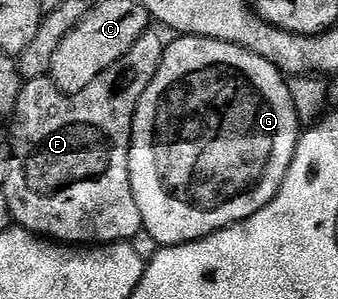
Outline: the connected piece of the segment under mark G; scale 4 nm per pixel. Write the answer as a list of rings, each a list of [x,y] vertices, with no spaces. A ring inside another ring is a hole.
[[[179,35],[171,44],[169,41],[165,45],[162,61],[156,70],[156,78],[152,78],[148,90],[144,90],[138,109],[134,112],[134,133],[130,139],[130,181],[136,206],[140,206],[143,229],[148,234],[152,234],[152,238],[156,238],[158,245],[175,248],[177,244],[196,242],[236,222],[244,222],[244,218],[252,218],[256,210],[264,210],[264,206],[268,206],[272,198],[276,198],[292,166],[299,135],[300,123],[296,107],[293,106],[292,94],[289,93],[287,77],[275,64],[260,58],[260,54],[250,52],[246,48],[203,36]]]

